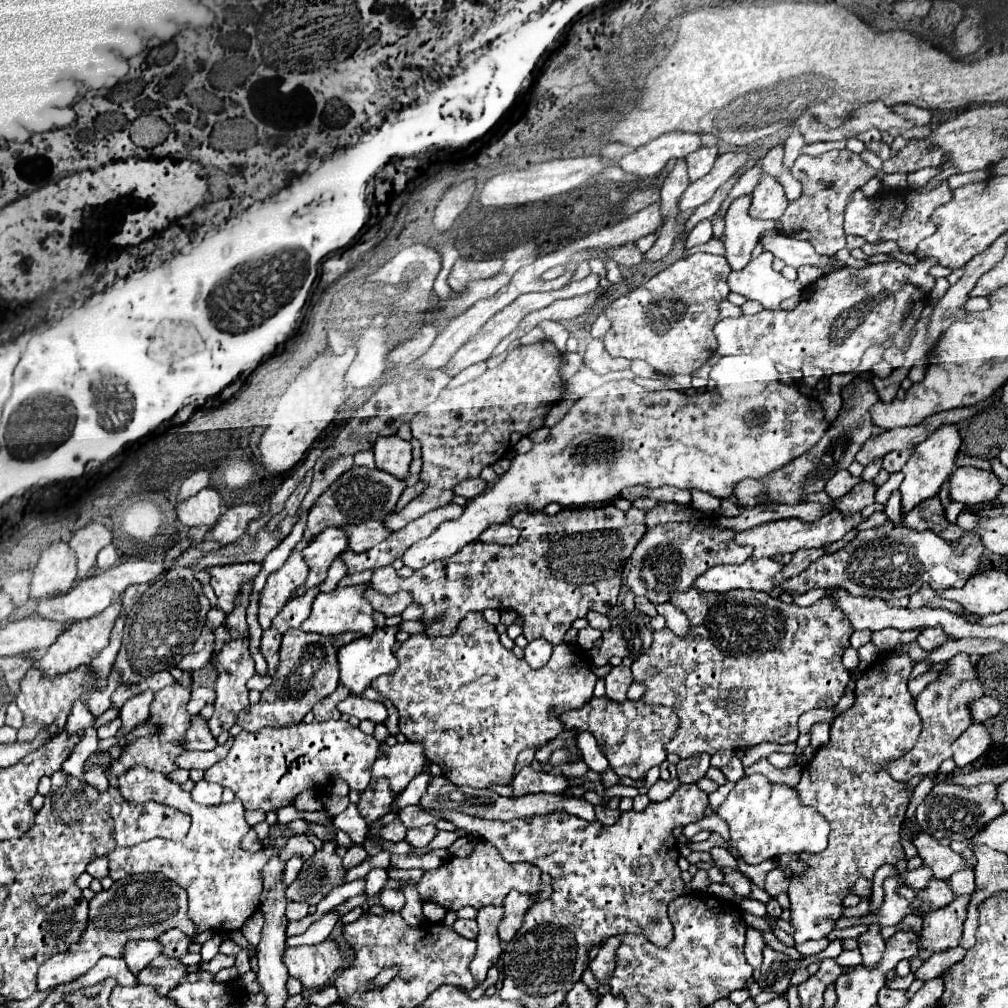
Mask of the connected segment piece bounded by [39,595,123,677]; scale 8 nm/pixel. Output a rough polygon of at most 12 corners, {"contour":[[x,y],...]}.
{"contour":[[123,597],[69,629],[39,659],[51,677],[73,671],[109,645]]}

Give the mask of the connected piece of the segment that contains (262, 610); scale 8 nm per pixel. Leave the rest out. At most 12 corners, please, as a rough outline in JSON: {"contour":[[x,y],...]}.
{"contour":[[299,551],[271,573],[259,593],[259,625],[269,629],[309,569]]}

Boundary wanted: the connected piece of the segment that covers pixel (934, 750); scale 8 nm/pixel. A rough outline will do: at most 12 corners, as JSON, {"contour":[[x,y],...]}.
{"contour":[[955,655],[915,697],[923,731],[889,763],[893,779],[935,775],[983,695],[969,655]]}

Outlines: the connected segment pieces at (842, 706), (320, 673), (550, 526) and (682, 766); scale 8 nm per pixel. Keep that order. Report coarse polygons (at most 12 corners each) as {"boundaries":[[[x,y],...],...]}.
{"boundaries":[[[859,668],[849,671],[850,682],[844,696],[837,703],[837,716],[846,712],[855,702],[855,673]],[[299,629],[245,731],[291,727],[339,685],[337,649],[359,635]],[[613,505],[525,511],[511,547],[469,543],[407,579],[425,631],[513,609],[559,645],[615,607],[645,535]],[[709,755],[677,763],[681,783],[697,783],[709,769]]]}

